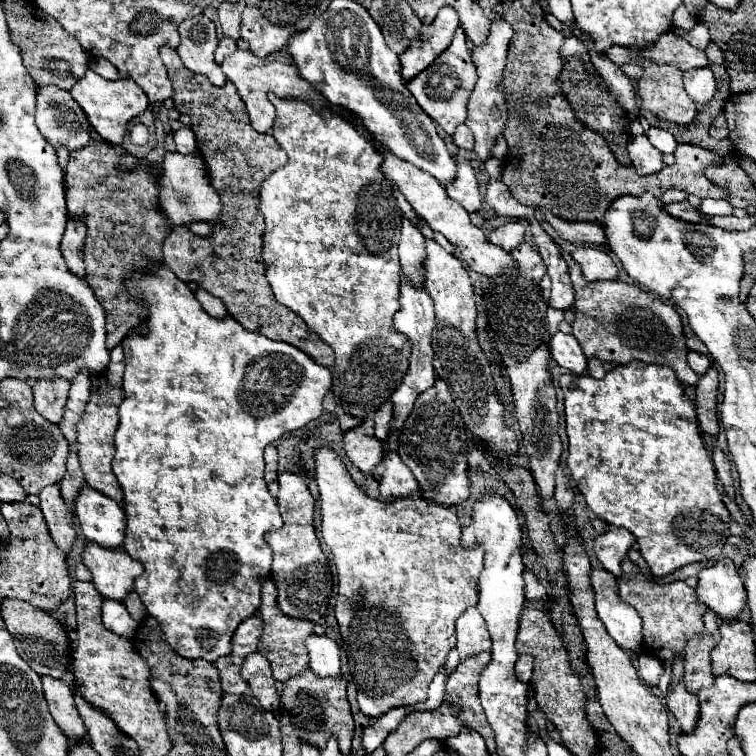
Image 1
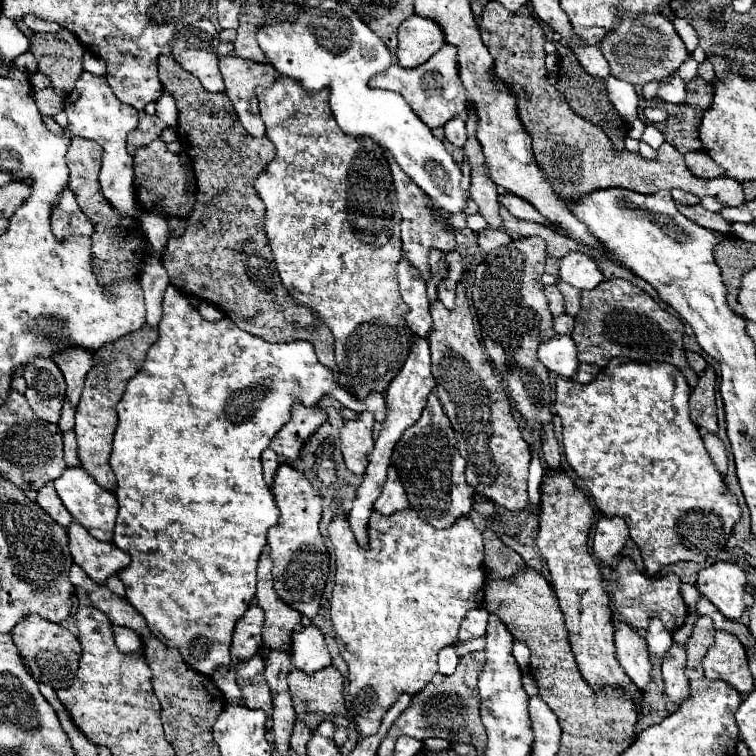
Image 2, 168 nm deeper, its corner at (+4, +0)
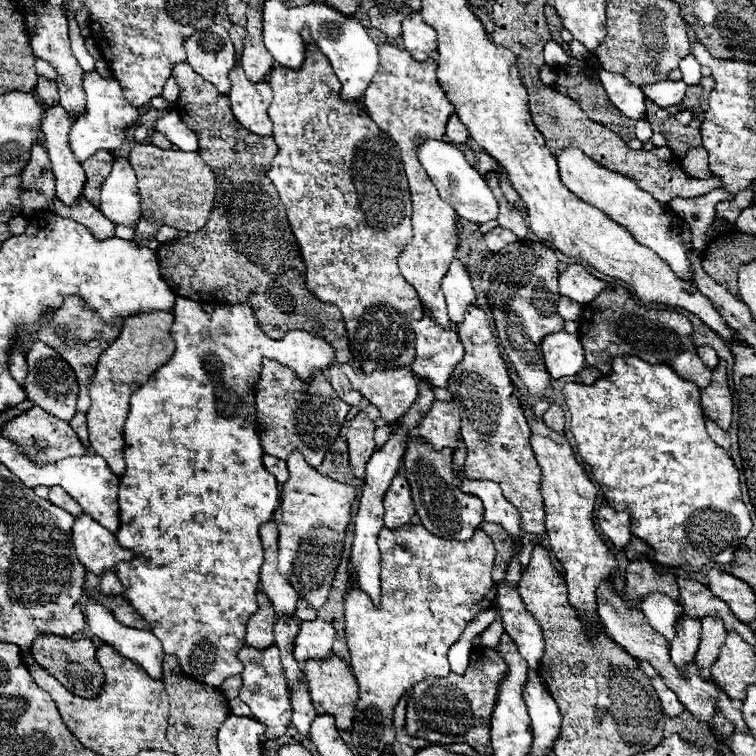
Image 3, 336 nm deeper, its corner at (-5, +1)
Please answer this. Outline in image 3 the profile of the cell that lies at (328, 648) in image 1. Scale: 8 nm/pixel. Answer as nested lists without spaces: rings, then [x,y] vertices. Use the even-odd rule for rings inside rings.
[[[320,618],[312,622],[302,622],[294,642],[294,658],[298,662],[326,660],[328,656],[332,656],[334,638],[336,638],[336,630],[332,628],[332,624]]]

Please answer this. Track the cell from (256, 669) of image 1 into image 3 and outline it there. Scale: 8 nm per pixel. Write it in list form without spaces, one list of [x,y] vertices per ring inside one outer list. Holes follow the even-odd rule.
[[[242,646],[238,652],[238,660],[244,664],[242,672],[242,690],[240,698],[250,706],[252,716],[266,724],[266,738],[278,738],[286,732],[290,718],[292,718],[292,706],[290,706],[290,692],[286,686],[286,678],[280,664],[280,652],[276,646],[256,650],[252,646]]]

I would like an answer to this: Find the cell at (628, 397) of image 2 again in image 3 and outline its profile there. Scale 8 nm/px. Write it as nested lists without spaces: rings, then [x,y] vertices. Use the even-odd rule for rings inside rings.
[[[620,356],[612,360],[612,372],[610,376],[598,378],[594,384],[582,384],[582,382],[566,382],[564,384],[564,400],[570,410],[570,432],[574,434],[578,454],[586,464],[590,464],[594,480],[600,484],[604,498],[608,500],[608,506],[614,506],[616,510],[624,510],[632,518],[632,534],[648,542],[656,552],[656,562],[660,566],[680,566],[686,572],[700,572],[706,564],[728,564],[734,556],[734,550],[740,546],[740,542],[748,536],[752,528],[752,518],[748,514],[746,504],[742,502],[740,492],[740,480],[738,470],[732,462],[732,458],[708,436],[706,424],[704,424],[704,412],[700,408],[700,390],[696,384],[680,378],[670,366],[666,364],[648,364],[636,356]]]

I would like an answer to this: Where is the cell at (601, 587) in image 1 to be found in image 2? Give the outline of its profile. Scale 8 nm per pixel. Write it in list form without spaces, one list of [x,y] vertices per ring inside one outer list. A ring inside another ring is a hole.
[[[617,623],[615,627],[617,661],[621,663],[629,679],[639,687],[639,691],[645,693],[653,675],[653,665],[649,661],[645,639],[625,623]]]

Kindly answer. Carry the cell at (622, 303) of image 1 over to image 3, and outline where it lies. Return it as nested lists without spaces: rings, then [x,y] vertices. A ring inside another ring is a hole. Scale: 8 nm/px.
[[[610,284],[602,294],[584,306],[578,338],[584,346],[586,362],[602,374],[610,374],[610,364],[616,356],[632,354],[650,364],[668,364],[678,372],[678,376],[694,382],[698,388],[706,388],[710,384],[712,370],[706,368],[696,354],[690,320],[676,310],[656,310],[638,304],[624,286]]]

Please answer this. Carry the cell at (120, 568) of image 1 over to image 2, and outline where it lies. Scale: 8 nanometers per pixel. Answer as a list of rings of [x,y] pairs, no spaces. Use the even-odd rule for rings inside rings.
[[[77,521],[69,525],[67,533],[73,561],[99,585],[103,585],[109,575],[119,573],[131,561],[131,557],[117,549],[113,543],[97,541],[91,537],[81,525],[77,525]]]

